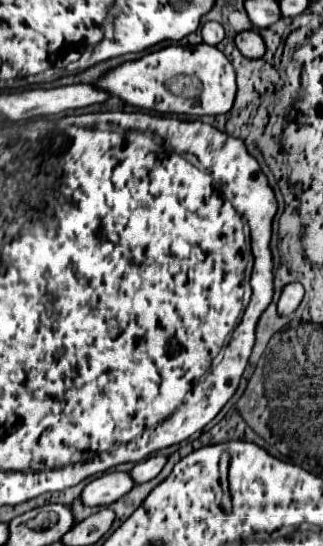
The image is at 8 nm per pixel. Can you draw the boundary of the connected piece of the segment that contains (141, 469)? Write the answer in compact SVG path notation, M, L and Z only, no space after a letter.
M154 455L154 457L148 457L148 459L140 461L140 463L136 463L128 473L130 473L132 481L136 485L140 485L140 483L146 483L146 481L154 479L162 471L164 463L166 463L164 455Z

